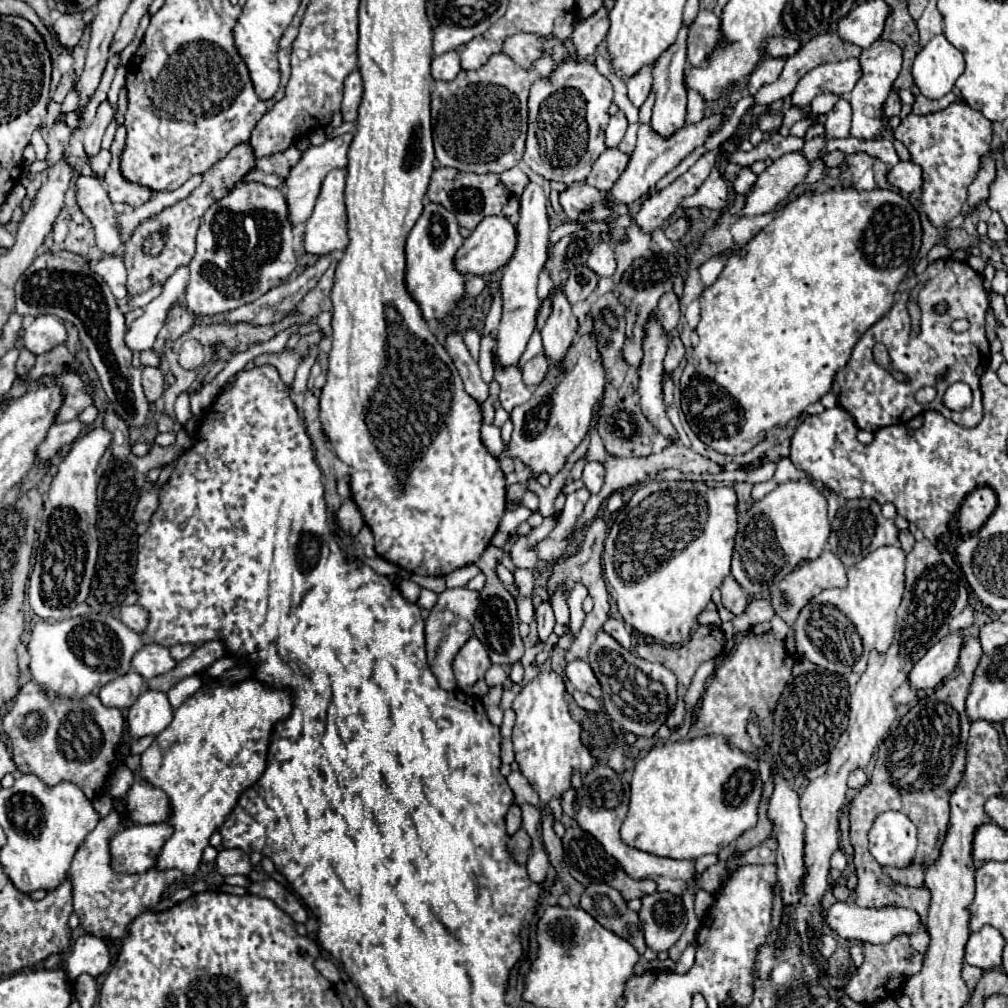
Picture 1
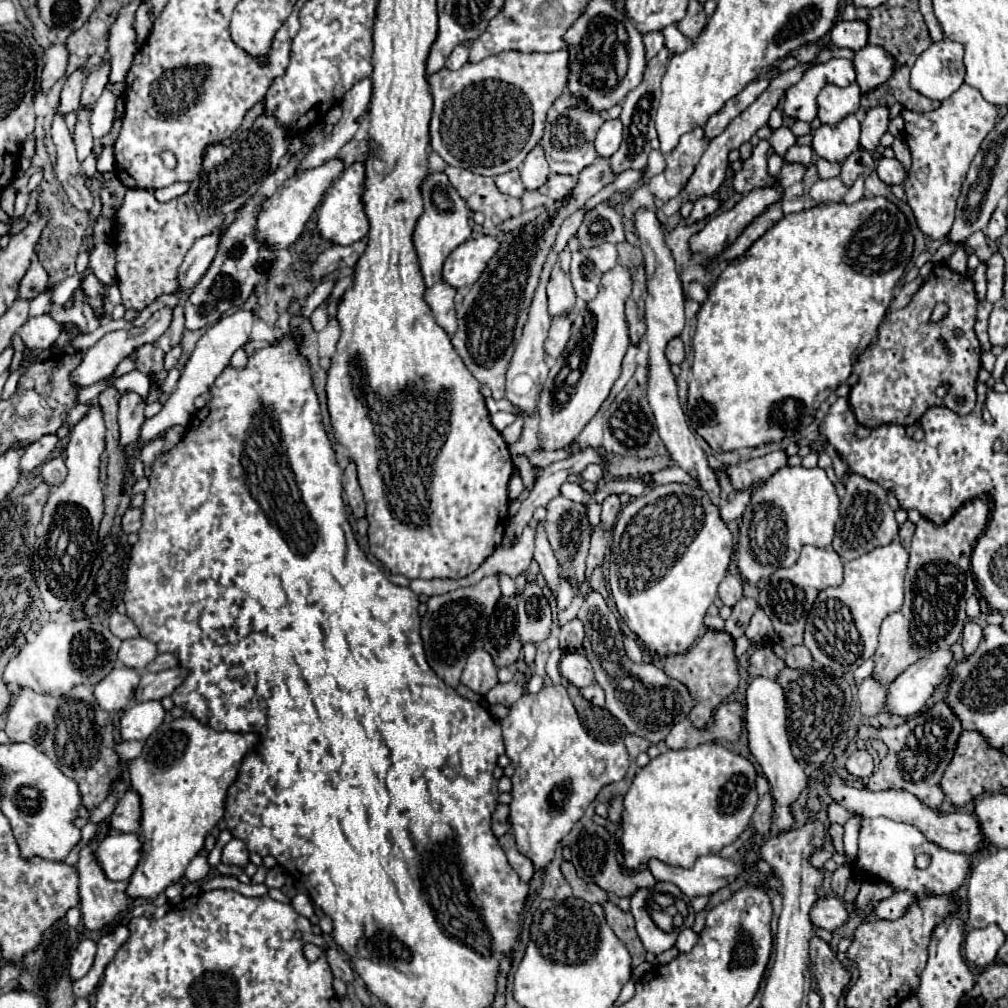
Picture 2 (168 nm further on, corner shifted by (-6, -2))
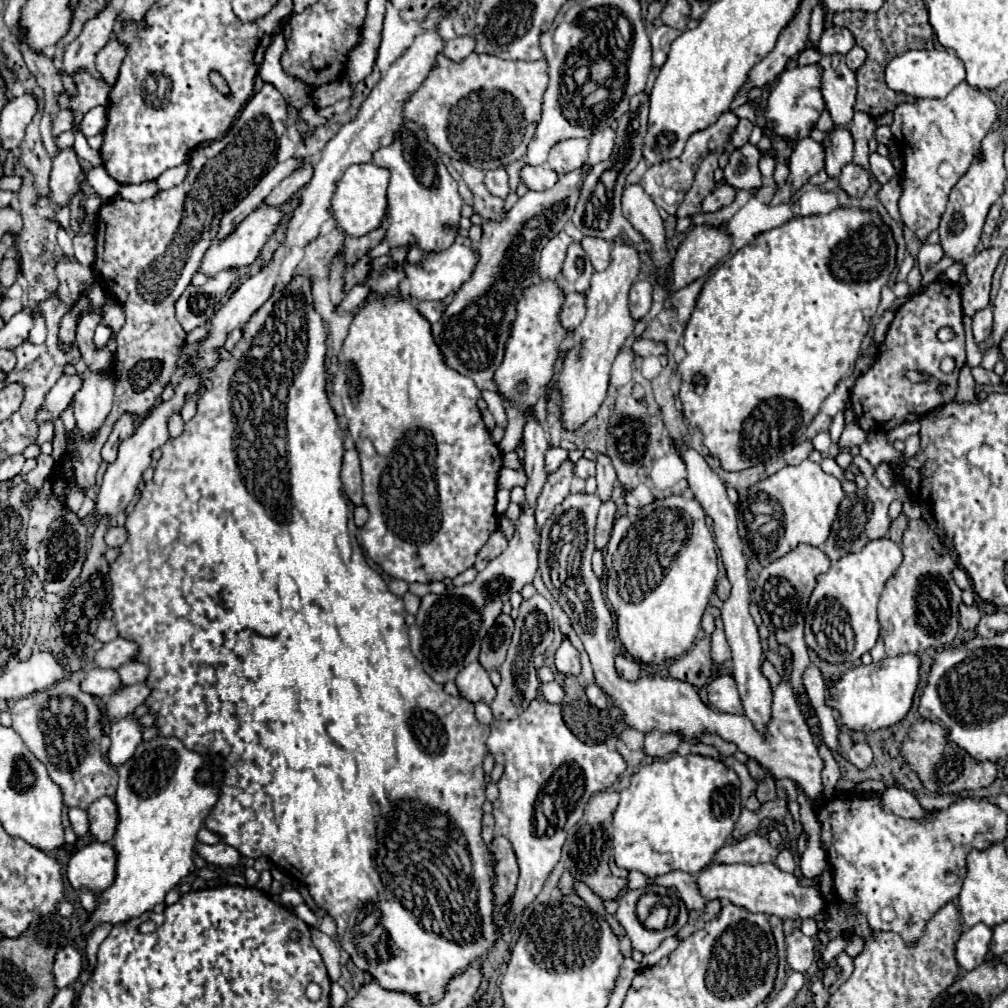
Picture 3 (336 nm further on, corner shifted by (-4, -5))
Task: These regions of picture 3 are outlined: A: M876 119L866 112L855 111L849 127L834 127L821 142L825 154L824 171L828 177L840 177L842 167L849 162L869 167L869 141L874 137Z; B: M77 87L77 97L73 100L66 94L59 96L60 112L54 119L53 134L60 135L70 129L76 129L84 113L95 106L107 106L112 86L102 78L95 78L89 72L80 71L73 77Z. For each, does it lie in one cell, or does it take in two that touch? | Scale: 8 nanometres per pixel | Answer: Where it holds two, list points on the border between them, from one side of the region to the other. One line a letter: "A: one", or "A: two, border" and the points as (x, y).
A: two, border (849, 127), (848, 129), (853, 137), (853, 160)
B: two, border (60, 109), (69, 107), (73, 111), (73, 128)

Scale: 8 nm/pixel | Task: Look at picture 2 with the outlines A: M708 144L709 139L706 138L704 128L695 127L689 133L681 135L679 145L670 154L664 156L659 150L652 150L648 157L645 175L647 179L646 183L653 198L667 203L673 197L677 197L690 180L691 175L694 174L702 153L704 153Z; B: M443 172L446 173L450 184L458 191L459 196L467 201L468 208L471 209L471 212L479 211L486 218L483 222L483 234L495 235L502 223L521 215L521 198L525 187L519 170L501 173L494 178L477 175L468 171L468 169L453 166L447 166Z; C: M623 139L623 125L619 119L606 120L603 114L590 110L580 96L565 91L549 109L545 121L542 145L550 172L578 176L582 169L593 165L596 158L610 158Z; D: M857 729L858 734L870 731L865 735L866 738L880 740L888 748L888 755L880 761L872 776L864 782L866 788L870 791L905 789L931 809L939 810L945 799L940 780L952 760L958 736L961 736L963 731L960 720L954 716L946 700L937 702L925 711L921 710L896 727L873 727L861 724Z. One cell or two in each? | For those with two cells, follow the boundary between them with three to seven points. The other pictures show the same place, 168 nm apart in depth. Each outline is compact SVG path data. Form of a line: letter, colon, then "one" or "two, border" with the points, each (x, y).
A: two, border (665, 156), (665, 166), (662, 170), (647, 179)
B: two, border (494, 178), (495, 185), (502, 192), (520, 198)
C: two, border (605, 119), (599, 126), (593, 140), (593, 147), (598, 157)
D: one

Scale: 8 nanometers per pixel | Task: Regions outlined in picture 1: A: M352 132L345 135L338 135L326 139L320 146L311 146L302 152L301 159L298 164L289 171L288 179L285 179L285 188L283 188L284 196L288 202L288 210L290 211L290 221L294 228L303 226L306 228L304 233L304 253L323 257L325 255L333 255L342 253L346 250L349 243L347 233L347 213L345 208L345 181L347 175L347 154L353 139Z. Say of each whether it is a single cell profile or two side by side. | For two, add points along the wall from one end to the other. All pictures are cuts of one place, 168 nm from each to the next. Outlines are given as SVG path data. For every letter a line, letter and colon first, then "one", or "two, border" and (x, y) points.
A: two, border (346, 170), (333, 168), (323, 178), (311, 213), (303, 225)

